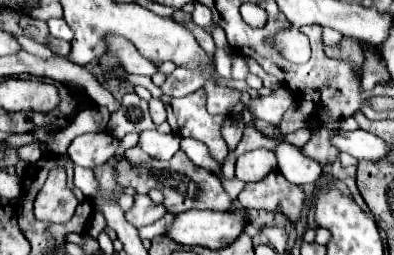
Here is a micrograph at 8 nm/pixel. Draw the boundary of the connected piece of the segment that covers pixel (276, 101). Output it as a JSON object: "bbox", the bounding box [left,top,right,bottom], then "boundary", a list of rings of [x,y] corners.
{"bbox":[250,88,296,124],"boundary":[[[276,88],[274,94],[270,96],[258,96],[258,98],[250,98],[250,112],[254,118],[260,118],[268,124],[280,124],[282,114],[286,112],[286,108],[292,104],[296,96],[288,90],[288,88]]]}

